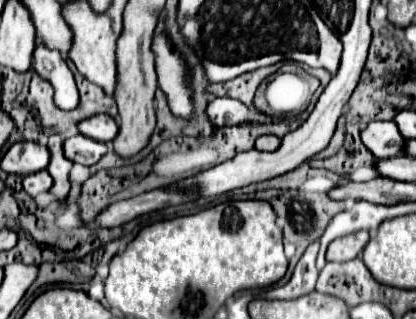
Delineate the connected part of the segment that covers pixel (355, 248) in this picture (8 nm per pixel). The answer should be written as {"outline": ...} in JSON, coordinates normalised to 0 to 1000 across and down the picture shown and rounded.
{"outline":[[[870,721],[837,734],[827,746],[808,746],[784,784],[784,815],[793,815],[793,821],[846,815],[875,784],[880,765],[885,765],[885,727],[870,727]]]}

